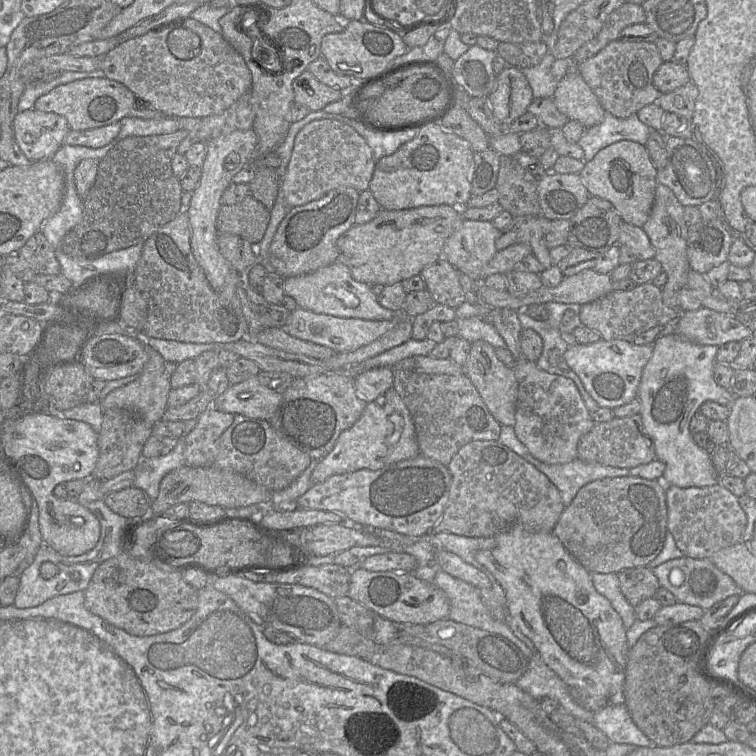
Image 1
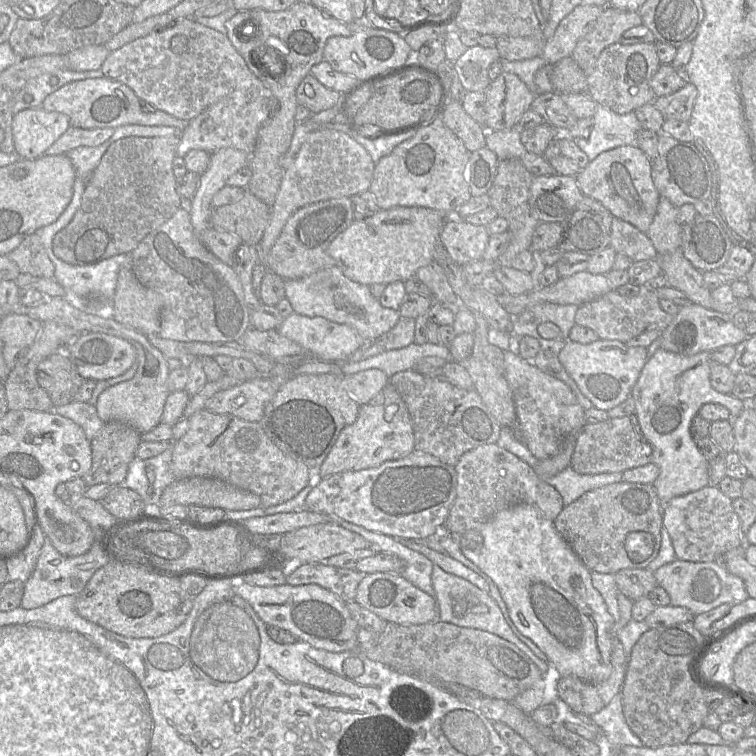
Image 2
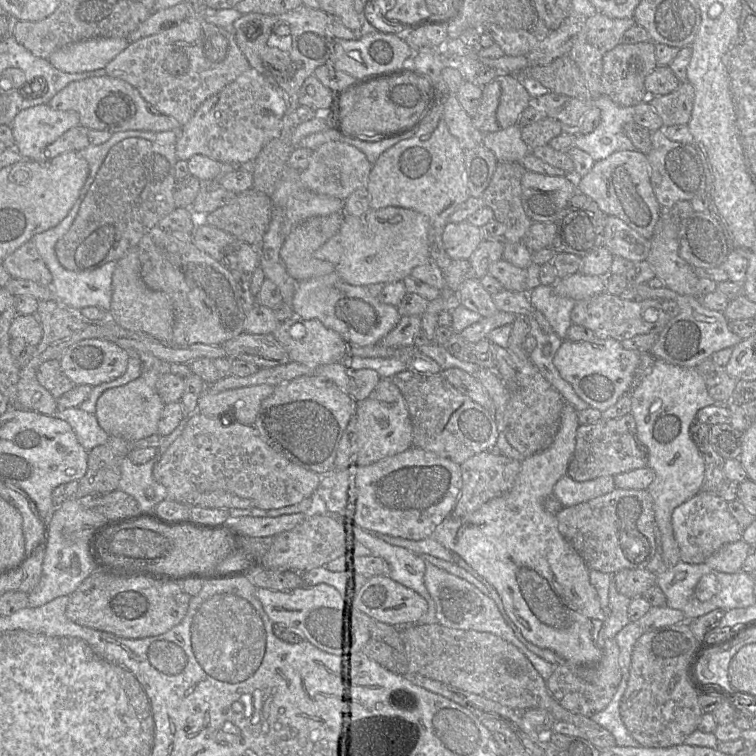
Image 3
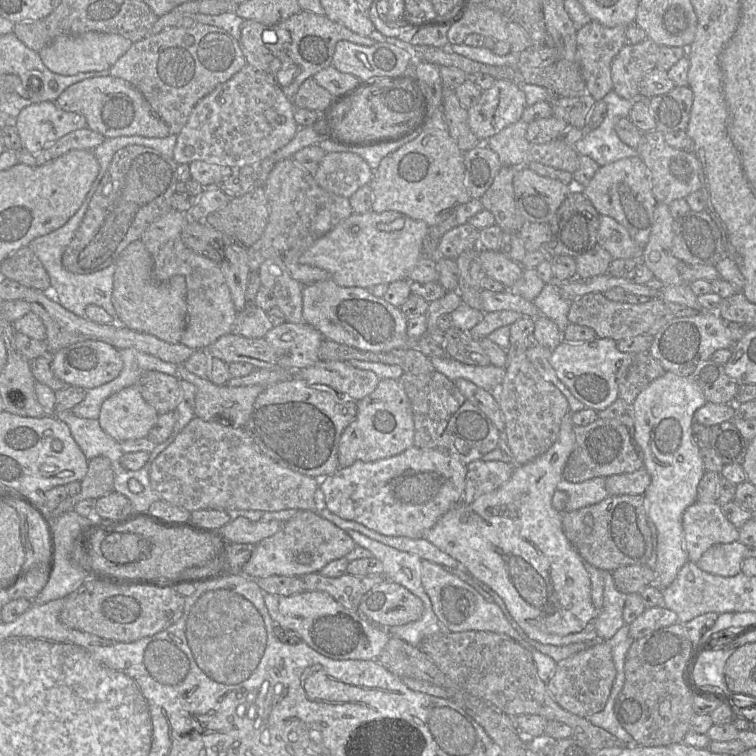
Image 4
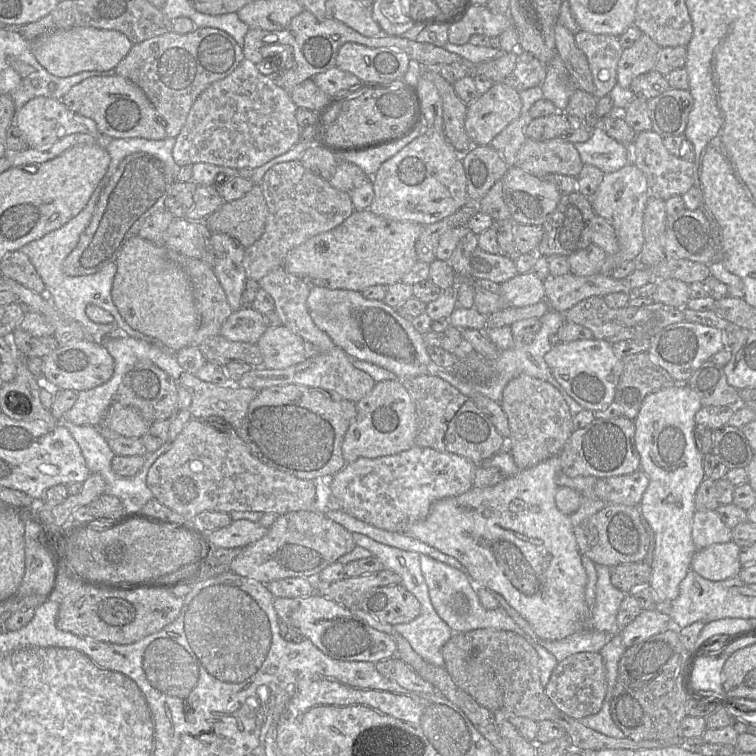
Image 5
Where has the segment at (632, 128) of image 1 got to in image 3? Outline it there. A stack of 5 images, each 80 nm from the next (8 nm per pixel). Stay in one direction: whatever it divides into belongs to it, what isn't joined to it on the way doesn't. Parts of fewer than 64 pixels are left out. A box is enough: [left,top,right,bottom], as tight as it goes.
[574,95,636,162]

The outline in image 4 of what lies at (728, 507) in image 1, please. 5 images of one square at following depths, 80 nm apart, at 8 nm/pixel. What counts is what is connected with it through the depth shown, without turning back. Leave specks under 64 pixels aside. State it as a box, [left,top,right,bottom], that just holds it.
[682,501,739,563]

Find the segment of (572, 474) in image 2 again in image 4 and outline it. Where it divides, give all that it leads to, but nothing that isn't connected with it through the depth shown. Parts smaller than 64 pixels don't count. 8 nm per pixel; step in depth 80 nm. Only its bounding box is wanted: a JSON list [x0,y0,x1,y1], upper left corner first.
[556,477,609,511]

